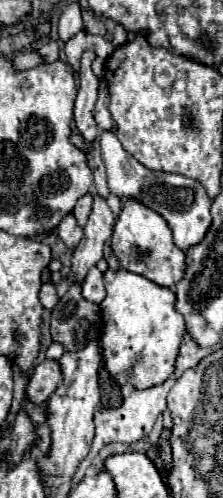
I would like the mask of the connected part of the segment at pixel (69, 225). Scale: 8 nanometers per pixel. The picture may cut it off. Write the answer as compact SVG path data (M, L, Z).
M72 213L70 215L66 215L64 217L64 221L58 225L58 237L64 241L64 245L68 247L68 249L74 249L78 243L80 243L80 239L82 239L82 229L76 225L76 219L72 217Z

